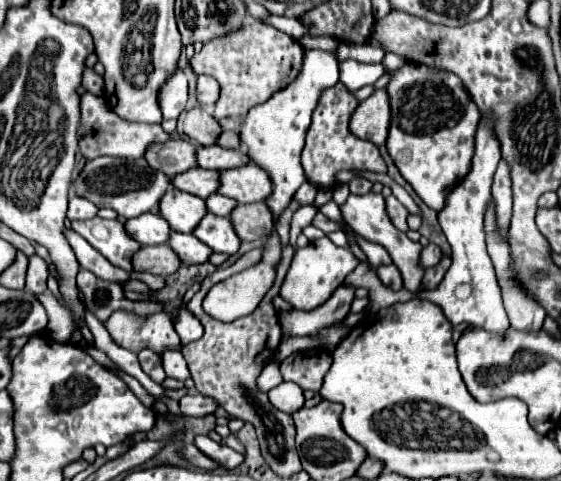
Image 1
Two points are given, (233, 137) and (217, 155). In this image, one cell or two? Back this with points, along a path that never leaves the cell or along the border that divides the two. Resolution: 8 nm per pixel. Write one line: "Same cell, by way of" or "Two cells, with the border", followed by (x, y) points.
Two cells, with the border (217, 143), (219, 146), (223, 145), (225, 148), (241, 149)

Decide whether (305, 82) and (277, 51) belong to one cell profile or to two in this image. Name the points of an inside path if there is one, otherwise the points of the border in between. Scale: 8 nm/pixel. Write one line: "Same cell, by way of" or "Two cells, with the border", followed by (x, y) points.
Two cells, with the border (242, 119), (246, 117), (251, 108), (269, 100), (275, 92), (287, 87), (299, 76), (306, 51)

